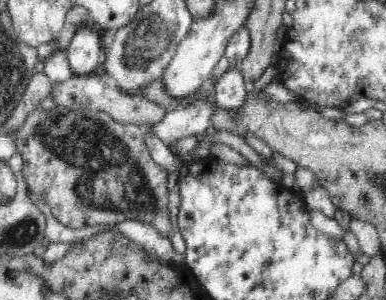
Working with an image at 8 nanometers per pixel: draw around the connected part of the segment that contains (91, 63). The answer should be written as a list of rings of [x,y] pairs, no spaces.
[[[79,27],[67,49],[67,61],[75,75],[94,74],[102,59],[101,35],[95,29]]]

